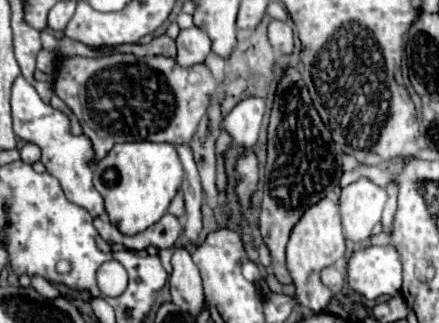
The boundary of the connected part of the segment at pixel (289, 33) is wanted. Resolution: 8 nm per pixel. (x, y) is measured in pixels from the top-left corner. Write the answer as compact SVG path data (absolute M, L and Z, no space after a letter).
M272 21L268 25L268 37L272 47L282 55L292 55L294 51L294 31L292 25L282 21Z

